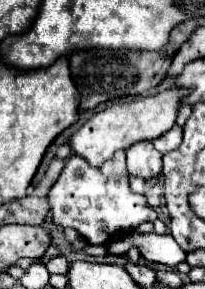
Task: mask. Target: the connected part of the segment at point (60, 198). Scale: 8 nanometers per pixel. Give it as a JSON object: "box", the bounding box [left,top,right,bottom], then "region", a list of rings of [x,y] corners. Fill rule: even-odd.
{"box":[47,151,157,245],"region":[[[117,151],[101,167],[91,167],[85,159],[71,155],[47,199],[53,223],[75,229],[89,245],[105,245],[115,233],[133,231],[141,223],[157,219],[157,211],[147,203],[147,197],[133,193],[129,187],[125,151]]]}

